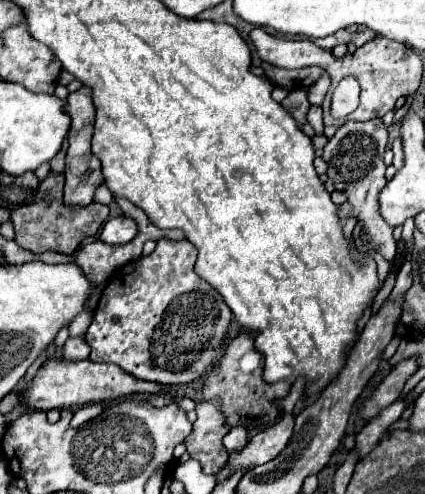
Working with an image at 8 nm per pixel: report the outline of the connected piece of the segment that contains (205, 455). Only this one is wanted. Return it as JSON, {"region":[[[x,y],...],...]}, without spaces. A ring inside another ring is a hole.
{"region":[[[220,398],[200,402],[196,406],[196,414],[198,420],[194,422],[194,428],[184,442],[190,456],[202,464],[202,470],[206,474],[216,474],[228,460],[222,438],[230,432],[224,412],[220,408]]]}

